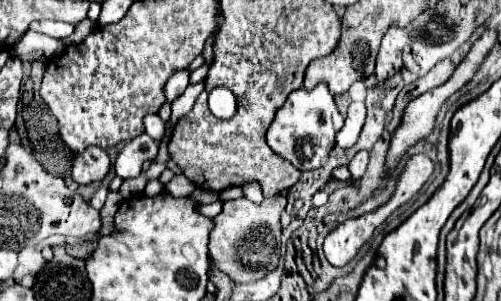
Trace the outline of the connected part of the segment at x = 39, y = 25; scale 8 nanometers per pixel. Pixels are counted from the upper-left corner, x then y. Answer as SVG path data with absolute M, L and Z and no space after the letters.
M35 21L33 25L29 25L33 31L39 31L39 33L45 33L45 35L51 35L55 39L65 39L73 33L73 25L69 23L59 23L59 21Z

